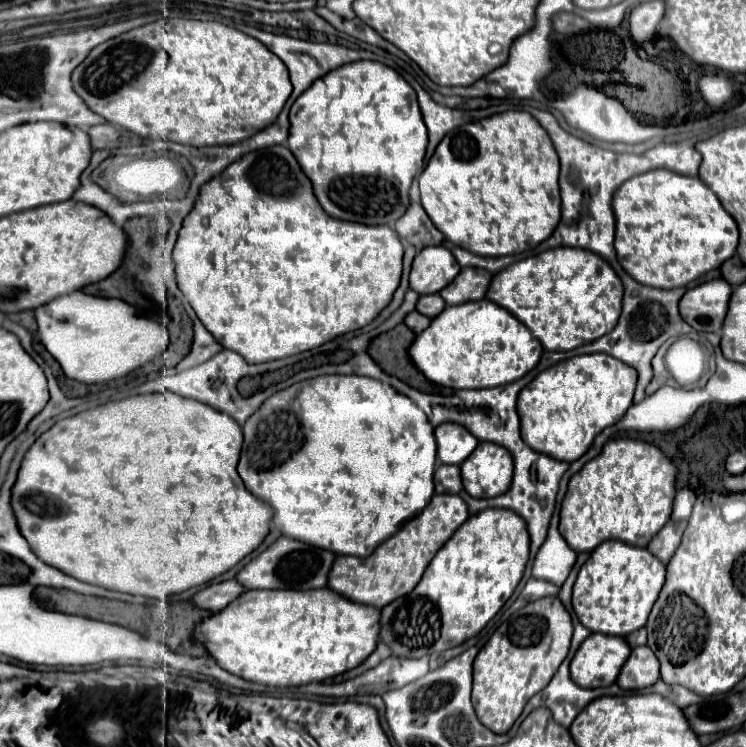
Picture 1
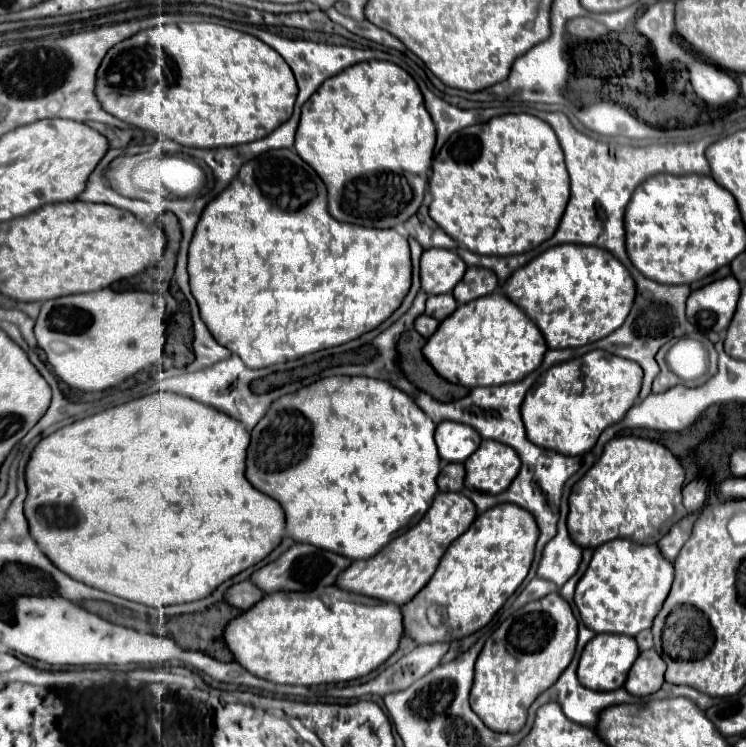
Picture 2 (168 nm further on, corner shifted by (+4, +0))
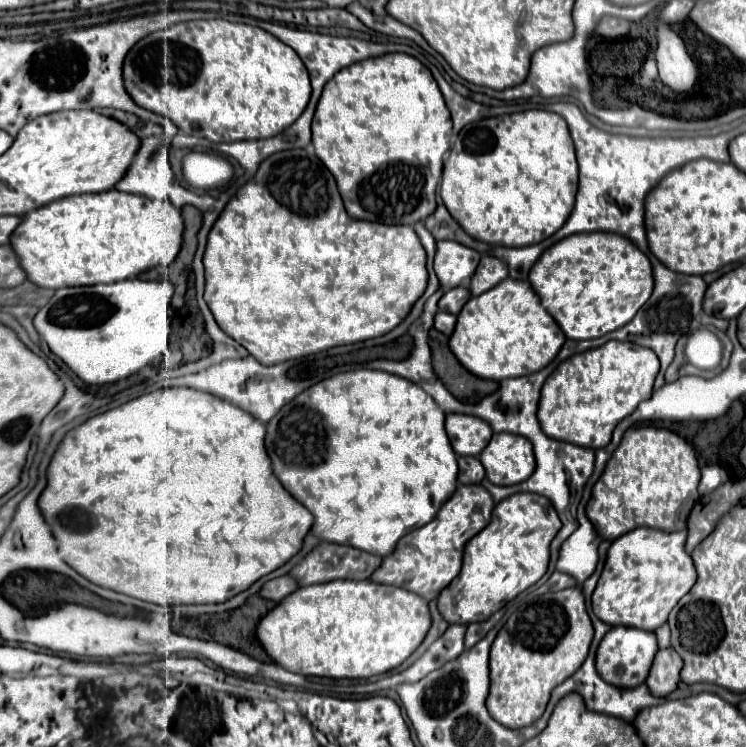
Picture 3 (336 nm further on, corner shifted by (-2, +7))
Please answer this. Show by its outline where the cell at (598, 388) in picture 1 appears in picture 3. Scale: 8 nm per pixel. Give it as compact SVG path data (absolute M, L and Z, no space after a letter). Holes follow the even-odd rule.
M608 341L598 349L576 353L546 379L542 387L538 419L542 431L558 441L570 441L590 449L610 443L614 427L628 417L640 401L652 395L660 361L654 351L628 341Z

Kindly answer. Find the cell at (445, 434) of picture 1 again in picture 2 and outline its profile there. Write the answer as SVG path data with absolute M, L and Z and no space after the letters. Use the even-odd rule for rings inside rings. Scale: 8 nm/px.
M450 420L436 426L434 438L438 444L438 454L444 462L464 462L472 452L476 452L482 440L472 426Z

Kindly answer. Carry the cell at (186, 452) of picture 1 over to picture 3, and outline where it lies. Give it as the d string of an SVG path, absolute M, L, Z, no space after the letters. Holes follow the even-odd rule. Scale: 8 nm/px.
M164 387L154 393L132 399L112 411L96 415L86 423L70 429L50 461L48 487L40 497L40 509L44 513L46 523L54 531L58 551L64 557L64 561L80 575L88 577L92 583L164 607L224 603L234 595L246 591L258 579L266 577L268 573L288 563L302 549L304 537L312 529L312 519L314 519L312 513L302 503L298 503L288 491L284 491L282 483L272 473L272 463L266 453L264 439L266 439L266 425L254 419L250 413L242 411L240 407L196 389Z

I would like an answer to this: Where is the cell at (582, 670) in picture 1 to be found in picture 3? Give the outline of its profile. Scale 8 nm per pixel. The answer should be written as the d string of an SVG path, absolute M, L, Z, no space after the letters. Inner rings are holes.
M612 627L596 653L596 669L600 677L616 687L638 687L646 681L646 675L650 673L650 663L654 661L654 655L658 653L656 635L642 629L630 629L630 627Z

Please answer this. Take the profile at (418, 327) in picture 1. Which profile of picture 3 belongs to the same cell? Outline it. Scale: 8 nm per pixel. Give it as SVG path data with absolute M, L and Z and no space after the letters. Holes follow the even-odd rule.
M440 311L440 313L436 315L434 327L436 327L438 331L442 331L444 335L452 335L452 331L454 331L454 327L456 327L456 315Z

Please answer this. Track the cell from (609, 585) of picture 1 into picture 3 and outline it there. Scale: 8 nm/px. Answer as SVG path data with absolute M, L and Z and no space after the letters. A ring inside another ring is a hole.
M638 527L618 537L608 549L604 571L592 595L592 611L596 617L608 625L624 625L644 631L654 631L664 625L678 599L682 599L698 579L694 561L684 549L686 535L688 531L666 533Z

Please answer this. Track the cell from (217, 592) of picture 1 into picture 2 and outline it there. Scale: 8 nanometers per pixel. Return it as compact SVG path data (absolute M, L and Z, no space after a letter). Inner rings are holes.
M244 580L244 582L238 582L234 586L230 586L224 594L224 600L230 604L230 606L236 606L240 610L248 610L250 606L254 606L260 598L264 596L262 590L258 590L252 582Z

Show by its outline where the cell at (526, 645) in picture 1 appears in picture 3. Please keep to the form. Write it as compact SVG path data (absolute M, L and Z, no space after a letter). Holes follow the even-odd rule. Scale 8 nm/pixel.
M572 587L536 597L510 615L490 651L490 715L508 729L532 725L546 711L550 693L586 659L594 637L582 589Z

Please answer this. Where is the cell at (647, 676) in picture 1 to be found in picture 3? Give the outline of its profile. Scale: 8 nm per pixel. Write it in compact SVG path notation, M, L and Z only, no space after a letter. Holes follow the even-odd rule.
M660 649L646 679L646 685L650 687L652 695L668 697L678 687L680 669L682 669L682 657L674 649Z

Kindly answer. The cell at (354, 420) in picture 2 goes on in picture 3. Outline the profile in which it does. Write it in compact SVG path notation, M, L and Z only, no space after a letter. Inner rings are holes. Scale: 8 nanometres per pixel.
M358 369L358 371L348 371L348 373L334 375L330 379L324 379L320 383L312 385L310 389L306 389L304 393L300 393L288 405L284 405L280 409L280 413L268 423L266 449L268 449L268 455L272 459L274 475L282 481L282 485L286 487L286 491L294 499L298 499L306 509L312 511L312 515L314 515L312 533L318 539L330 541L330 543L350 545L350 547L362 549L366 553L386 557L386 555L390 555L390 551L394 551L394 547L396 547L398 539L402 539L402 535L406 535L414 527L424 527L426 523L430 523L434 519L434 515L440 511L440 505L446 503L446 499L450 499L450 495L456 491L458 461L456 461L456 453L454 453L454 449L448 441L448 435L446 435L446 429L444 429L444 419L446 419L446 413L416 383L410 383L404 377L384 373L384 371Z

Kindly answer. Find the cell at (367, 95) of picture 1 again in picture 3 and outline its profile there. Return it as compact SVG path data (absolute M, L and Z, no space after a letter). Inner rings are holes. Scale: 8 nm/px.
M388 53L388 55L364 59L364 61L358 61L350 67L338 71L338 75L334 75L326 83L322 97L318 101L318 107L316 107L314 121L312 121L312 145L316 149L318 159L328 167L328 171L338 181L338 191L344 199L344 207L346 207L348 215L354 219L376 221L376 223L386 223L386 225L414 225L414 223L424 221L428 215L434 213L434 209L436 209L436 187L440 183L444 155L450 147L450 135L452 135L452 119L450 119L450 111L444 103L444 97L440 93L436 79L432 77L428 67L424 67L416 57L406 55L406 53Z

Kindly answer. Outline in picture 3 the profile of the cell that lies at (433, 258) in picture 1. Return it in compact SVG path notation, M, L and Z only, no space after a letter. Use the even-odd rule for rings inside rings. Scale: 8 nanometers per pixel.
M438 241L434 271L444 289L466 283L480 263L480 253L456 241Z

